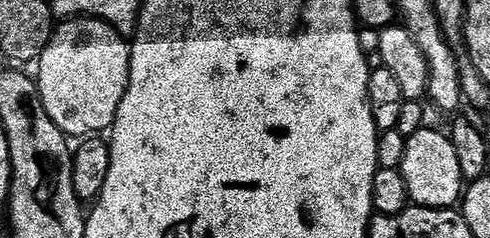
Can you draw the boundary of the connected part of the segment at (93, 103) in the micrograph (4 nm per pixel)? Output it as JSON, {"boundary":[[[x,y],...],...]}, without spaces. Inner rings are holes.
{"boundary":[[[72,18],[55,29],[44,52],[36,59],[36,81],[48,116],[52,116],[56,128],[60,128],[63,134],[71,139],[86,140],[101,135],[98,134],[101,130],[102,133],[109,131],[114,125],[130,79],[130,48],[131,43],[123,35],[98,18]]]}

